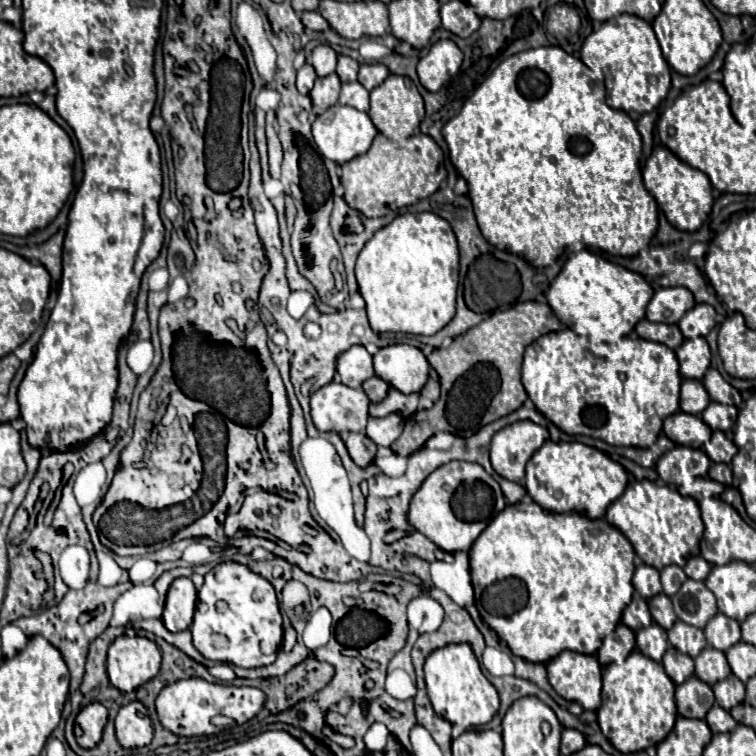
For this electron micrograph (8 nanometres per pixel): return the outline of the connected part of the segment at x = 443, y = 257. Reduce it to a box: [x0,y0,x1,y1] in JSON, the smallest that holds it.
[356,212,458,334]

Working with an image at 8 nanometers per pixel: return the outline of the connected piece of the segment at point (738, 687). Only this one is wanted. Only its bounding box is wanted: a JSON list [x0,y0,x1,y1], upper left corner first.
[714,674,744,710]

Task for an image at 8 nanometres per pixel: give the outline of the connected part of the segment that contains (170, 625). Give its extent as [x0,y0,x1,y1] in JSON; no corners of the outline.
[164,578,196,632]

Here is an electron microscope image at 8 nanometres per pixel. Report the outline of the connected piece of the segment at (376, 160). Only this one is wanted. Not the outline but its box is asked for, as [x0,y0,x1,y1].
[340,134,446,218]

